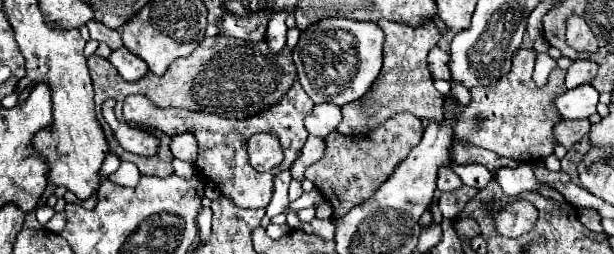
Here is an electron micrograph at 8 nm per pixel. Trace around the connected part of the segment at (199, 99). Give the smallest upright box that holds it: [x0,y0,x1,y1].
[88,35,294,119]

